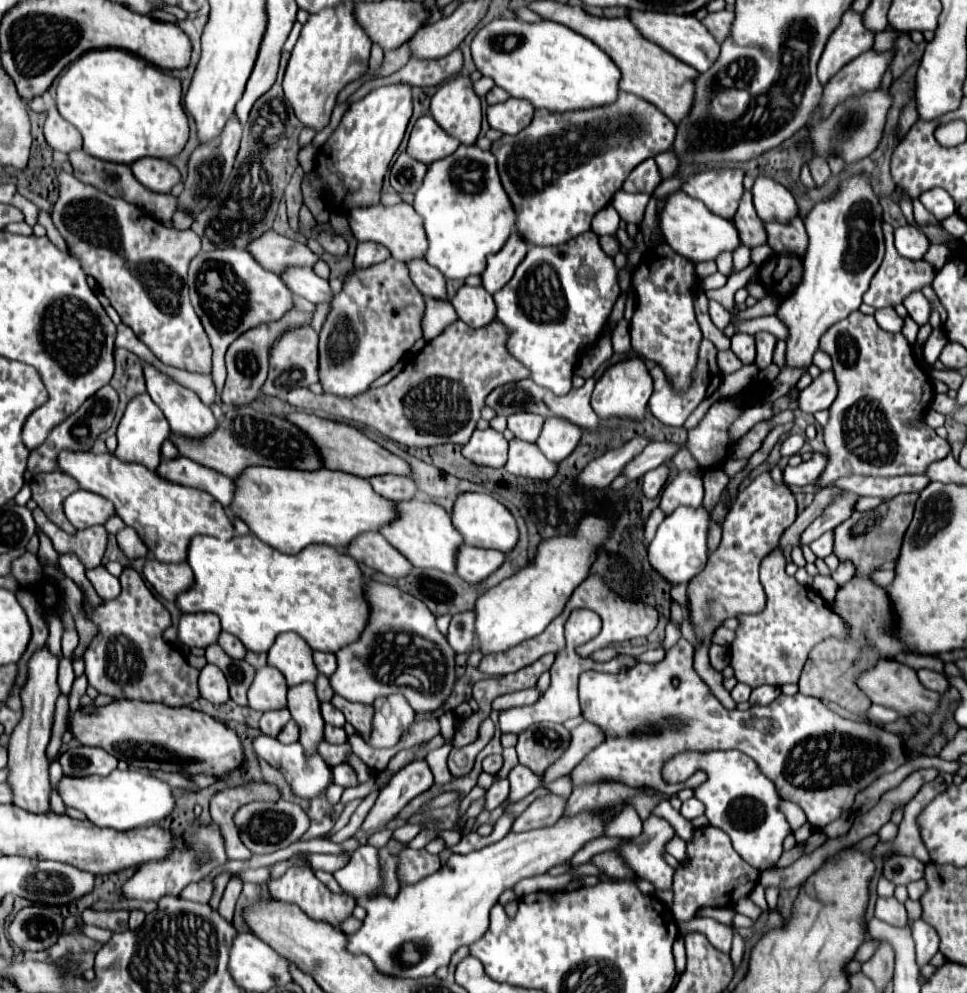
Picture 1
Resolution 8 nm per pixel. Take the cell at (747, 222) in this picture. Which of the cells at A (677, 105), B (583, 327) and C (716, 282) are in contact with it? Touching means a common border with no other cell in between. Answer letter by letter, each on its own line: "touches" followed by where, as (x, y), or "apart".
A: apart
B: apart
C: apart

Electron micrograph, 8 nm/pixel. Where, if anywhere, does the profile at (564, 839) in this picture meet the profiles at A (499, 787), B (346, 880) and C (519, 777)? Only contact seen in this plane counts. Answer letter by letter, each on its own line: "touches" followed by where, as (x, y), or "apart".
A: apart
B: touches (367, 898)
C: apart

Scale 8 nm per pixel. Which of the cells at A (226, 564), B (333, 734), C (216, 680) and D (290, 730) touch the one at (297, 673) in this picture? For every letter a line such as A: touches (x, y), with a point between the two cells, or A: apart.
A: touches (293, 632)
B: apart
C: apart
D: apart

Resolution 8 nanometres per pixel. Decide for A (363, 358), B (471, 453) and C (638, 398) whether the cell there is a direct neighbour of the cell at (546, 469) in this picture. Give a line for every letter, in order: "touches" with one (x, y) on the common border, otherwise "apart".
A: apart
B: touches (506, 454)
C: apart

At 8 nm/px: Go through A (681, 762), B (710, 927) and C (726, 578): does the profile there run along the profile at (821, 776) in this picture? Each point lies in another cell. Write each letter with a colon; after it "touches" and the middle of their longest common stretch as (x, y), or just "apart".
A: touches (706, 774)
B: apart
C: touches (707, 685)

